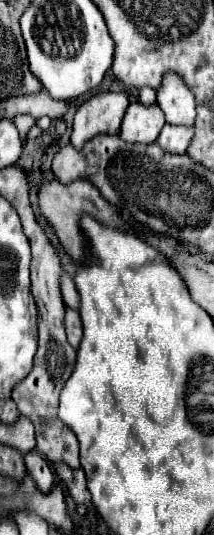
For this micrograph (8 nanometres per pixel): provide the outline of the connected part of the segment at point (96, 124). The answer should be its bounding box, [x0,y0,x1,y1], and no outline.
[72,93,128,149]

